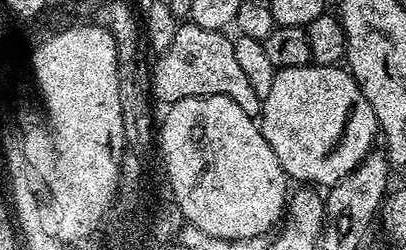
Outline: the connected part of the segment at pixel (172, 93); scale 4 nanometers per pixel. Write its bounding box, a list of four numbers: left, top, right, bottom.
[149,22,261,118]

